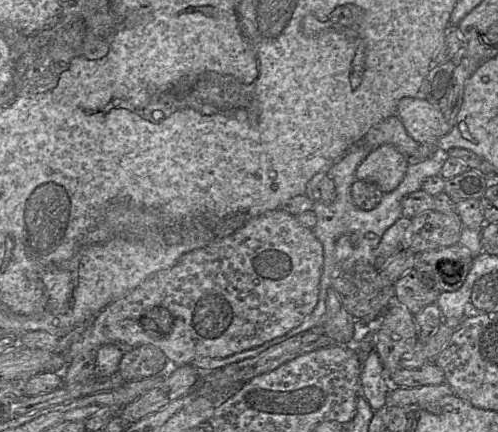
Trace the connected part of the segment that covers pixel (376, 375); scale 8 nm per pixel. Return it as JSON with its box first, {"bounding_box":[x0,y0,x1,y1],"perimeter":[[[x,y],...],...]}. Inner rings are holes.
{"bounding_box":[361,351,391,411],"perimeter":[[[370,351],[362,362],[361,395],[378,411],[386,405],[386,395],[391,388],[378,354]]]}

